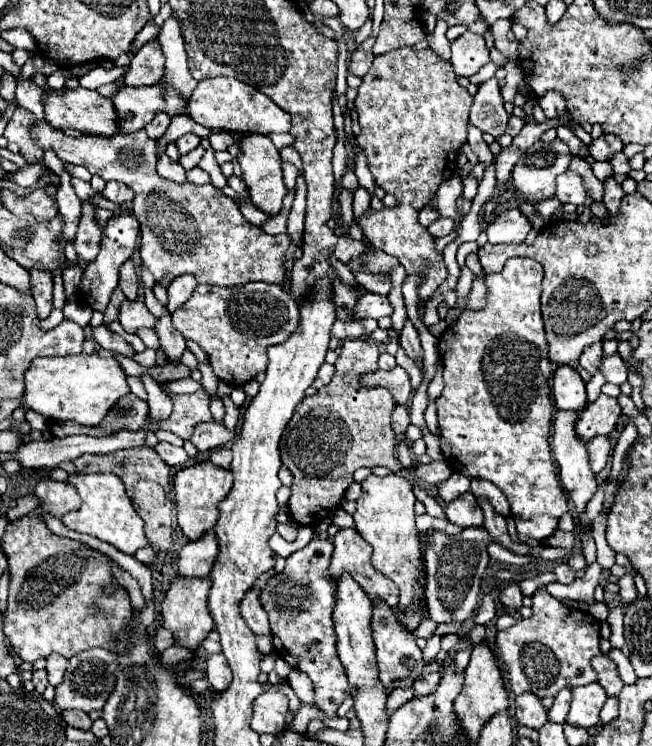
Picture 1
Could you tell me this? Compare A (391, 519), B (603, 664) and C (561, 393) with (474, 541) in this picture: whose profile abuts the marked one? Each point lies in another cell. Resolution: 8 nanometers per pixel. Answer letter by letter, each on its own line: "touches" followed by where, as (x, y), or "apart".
A: touches (426, 586)
B: apart
C: apart

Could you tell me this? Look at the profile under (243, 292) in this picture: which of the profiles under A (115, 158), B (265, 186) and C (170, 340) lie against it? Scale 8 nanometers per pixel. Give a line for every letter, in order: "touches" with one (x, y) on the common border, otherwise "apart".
A: touches (240, 285)
B: apart
C: touches (175, 327)

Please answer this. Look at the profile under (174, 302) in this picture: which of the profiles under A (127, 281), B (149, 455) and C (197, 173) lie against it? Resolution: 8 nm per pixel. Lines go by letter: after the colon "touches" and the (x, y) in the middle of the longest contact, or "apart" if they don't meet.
A: apart
B: apart
C: apart

